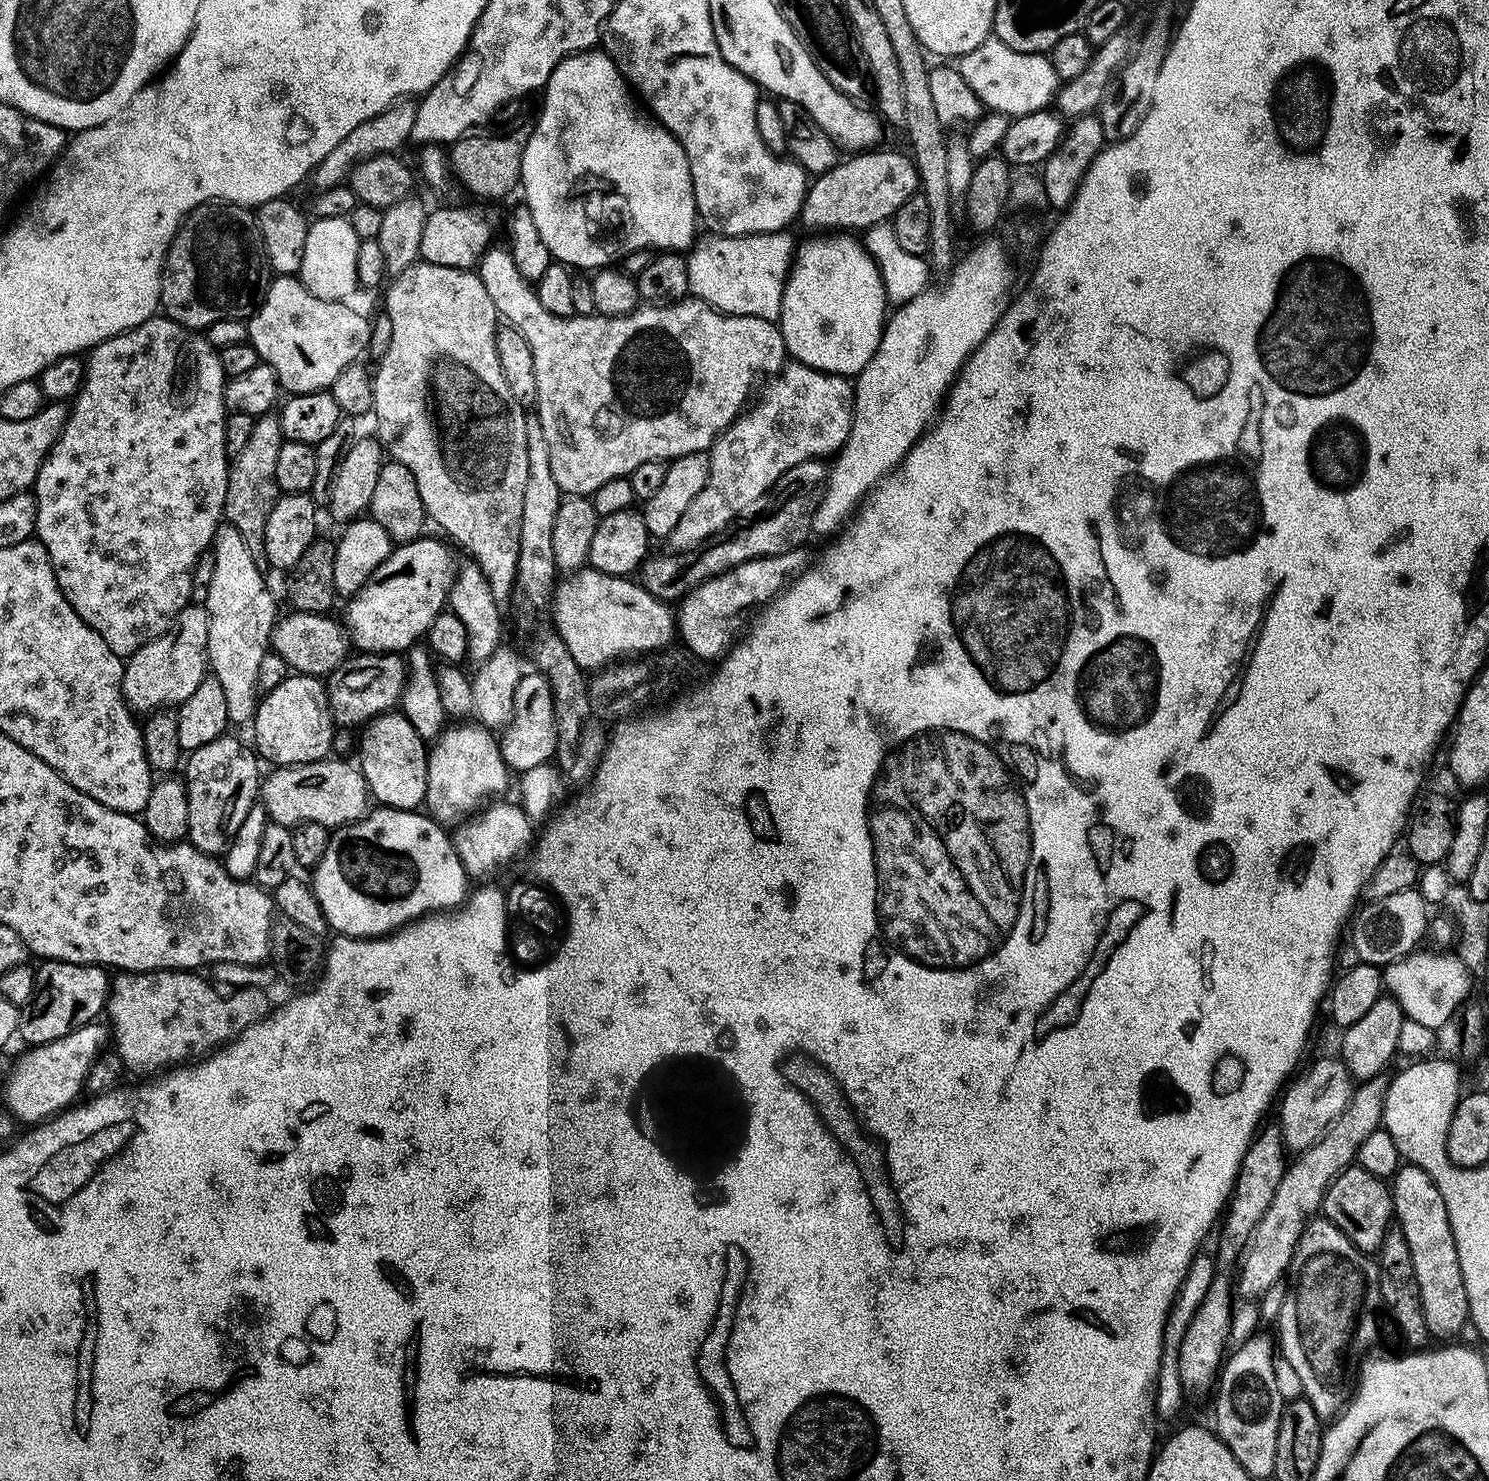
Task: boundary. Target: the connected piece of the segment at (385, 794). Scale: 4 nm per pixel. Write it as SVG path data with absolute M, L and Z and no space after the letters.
M398 710L383 712L373 717L361 732L363 732L362 738L358 740L358 748L360 744L358 767L373 799L383 807L406 809L408 811L419 809L423 805L426 794L426 774L428 773L427 743L418 734L414 726L410 725L404 714Z

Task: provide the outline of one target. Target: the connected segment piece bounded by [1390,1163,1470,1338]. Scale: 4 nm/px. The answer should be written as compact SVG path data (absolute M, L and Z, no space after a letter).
M1405 1163L1391 1177L1392 1207L1398 1227L1406 1234L1410 1254L1414 1258L1414 1274L1418 1274L1418 1290L1422 1298L1422 1310L1426 1314L1426 1326L1433 1337L1456 1338L1469 1323L1468 1299L1462 1270L1458 1262L1458 1250L1446 1214L1446 1202L1438 1194L1438 1186L1418 1166Z

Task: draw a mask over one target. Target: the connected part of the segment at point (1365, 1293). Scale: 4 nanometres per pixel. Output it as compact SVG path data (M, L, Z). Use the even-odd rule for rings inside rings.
M1313 1218L1294 1246L1287 1273L1290 1275L1288 1293L1274 1323L1274 1328L1280 1331L1278 1352L1282 1359L1294 1366L1303 1388L1303 1399L1308 1400L1321 1421L1328 1422L1344 1411L1350 1399L1348 1367L1352 1364L1356 1348L1368 1348L1376 1340L1376 1331L1380 1328L1376 1315L1382 1312L1378 1282L1380 1267L1369 1253L1358 1250L1354 1242L1338 1230L1338 1226L1331 1224L1327 1218Z

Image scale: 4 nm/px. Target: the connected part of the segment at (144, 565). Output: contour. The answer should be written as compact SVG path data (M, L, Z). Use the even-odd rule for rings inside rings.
M164 314L151 316L130 331L102 341L87 353L84 381L71 401L66 426L36 475L32 490L36 497L35 535L47 551L58 586L76 613L121 658L133 656L143 644L157 640L171 628L177 614L192 600L192 576L197 561L215 541L216 531L224 515L230 467L230 457L224 442L225 383L219 351L209 344L204 334L186 328Z

